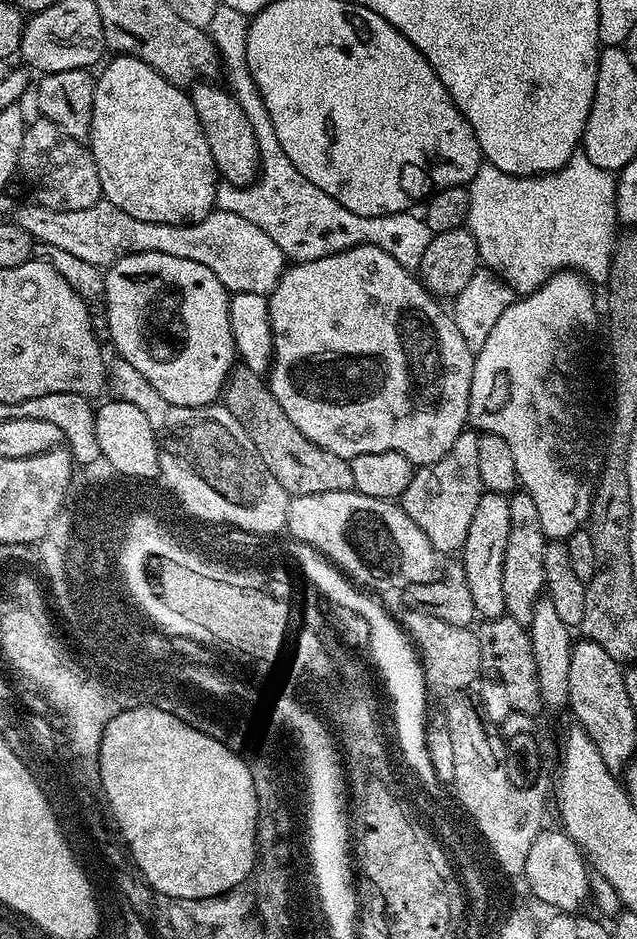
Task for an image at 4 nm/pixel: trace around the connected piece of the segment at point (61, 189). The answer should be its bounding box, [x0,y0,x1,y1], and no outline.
[18,118,100,212]

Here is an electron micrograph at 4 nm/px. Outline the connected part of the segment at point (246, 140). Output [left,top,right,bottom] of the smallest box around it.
[191,82,260,184]

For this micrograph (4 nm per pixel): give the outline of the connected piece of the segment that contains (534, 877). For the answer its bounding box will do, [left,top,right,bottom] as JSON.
[522,827,590,914]

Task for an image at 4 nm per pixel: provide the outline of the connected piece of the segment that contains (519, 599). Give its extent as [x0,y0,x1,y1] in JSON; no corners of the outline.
[502,490,549,625]

